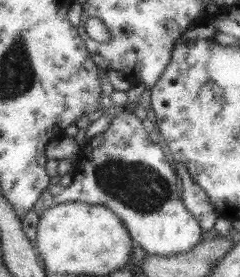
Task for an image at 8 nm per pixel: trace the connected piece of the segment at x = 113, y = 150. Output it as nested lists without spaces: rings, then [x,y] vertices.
[[[114,111],[112,119],[107,130],[87,139],[78,152],[71,185],[49,184],[35,203],[35,212],[43,214],[47,208],[67,202],[101,205],[119,216],[133,242],[147,254],[167,256],[191,250],[207,235],[183,205],[175,188],[176,169],[165,157],[164,144],[149,140],[142,120],[134,111]]]

